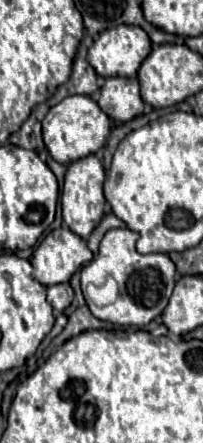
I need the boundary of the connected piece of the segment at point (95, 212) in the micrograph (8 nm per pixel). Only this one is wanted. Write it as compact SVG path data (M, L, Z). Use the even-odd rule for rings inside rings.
M96 155L82 157L82 159L68 165L64 187L62 187L62 201L60 201L62 203L62 217L64 217L64 223L82 239L88 239L88 235L92 233L92 229L100 223L100 219L104 215L104 205L106 205L104 191L102 191L104 179L106 179L104 167Z

